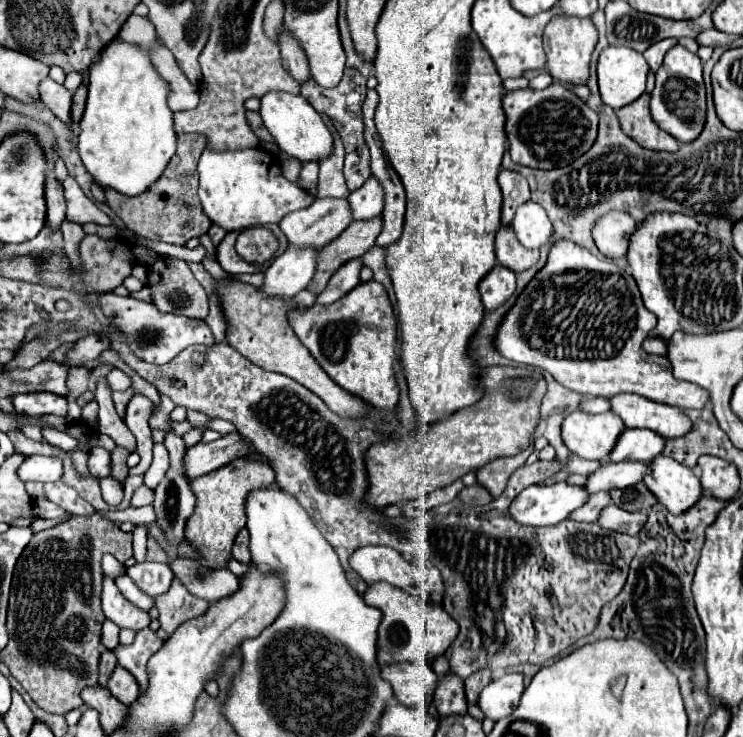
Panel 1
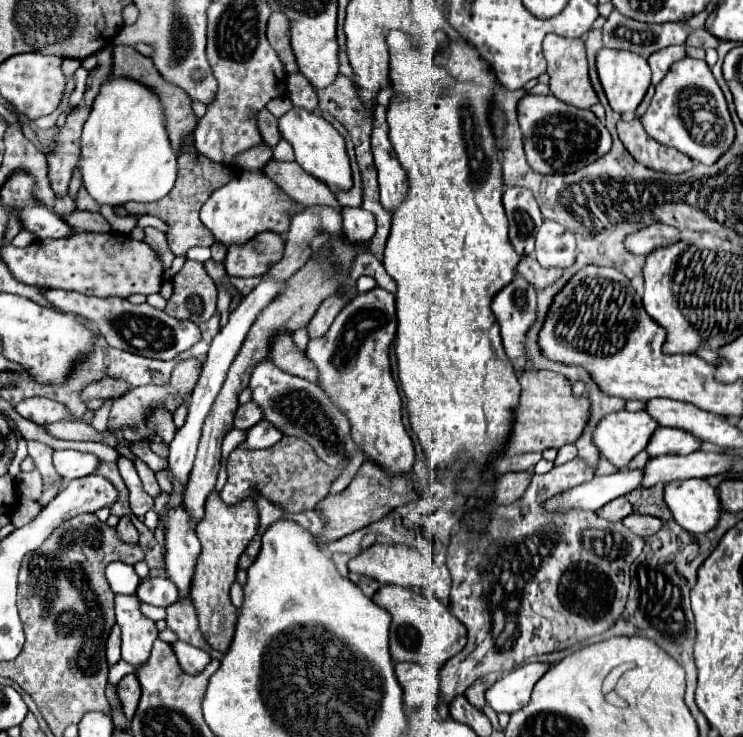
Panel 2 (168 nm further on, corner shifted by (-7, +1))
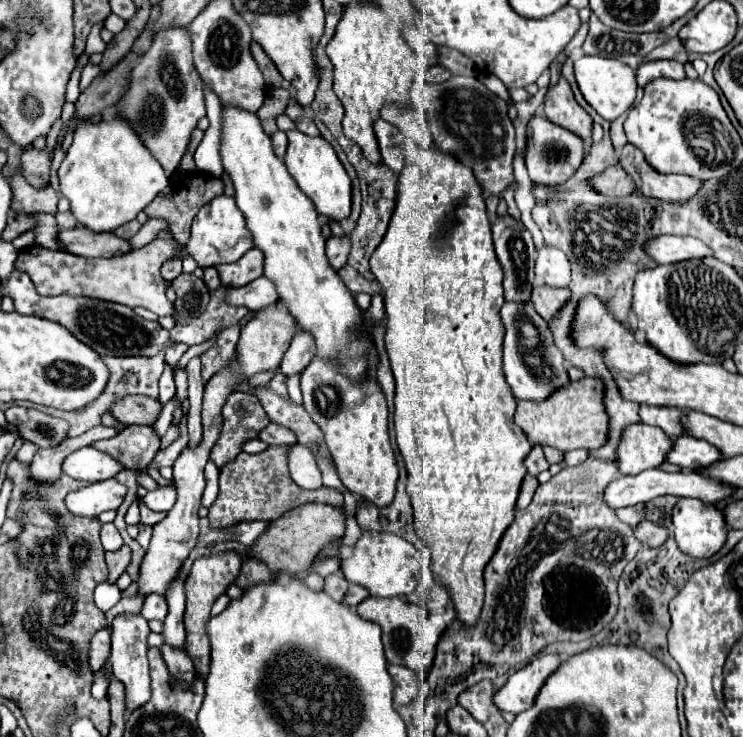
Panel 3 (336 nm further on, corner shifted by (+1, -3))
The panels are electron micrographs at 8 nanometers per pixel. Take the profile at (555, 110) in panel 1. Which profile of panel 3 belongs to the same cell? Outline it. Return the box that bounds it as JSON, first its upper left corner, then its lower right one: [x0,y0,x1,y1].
[525,116,585,184]

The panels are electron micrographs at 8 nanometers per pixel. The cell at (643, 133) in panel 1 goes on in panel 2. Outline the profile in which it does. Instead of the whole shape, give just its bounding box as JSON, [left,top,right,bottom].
[617,118,695,174]

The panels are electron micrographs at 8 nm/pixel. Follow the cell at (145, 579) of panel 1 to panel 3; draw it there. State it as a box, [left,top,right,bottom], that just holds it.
[141,594,167,622]

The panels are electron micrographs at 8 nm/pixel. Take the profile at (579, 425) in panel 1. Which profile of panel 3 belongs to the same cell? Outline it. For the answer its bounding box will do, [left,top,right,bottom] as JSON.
[617,424,673,476]

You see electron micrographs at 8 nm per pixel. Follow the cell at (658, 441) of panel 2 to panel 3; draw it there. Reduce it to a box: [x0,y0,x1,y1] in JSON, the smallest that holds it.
[669,434,723,470]

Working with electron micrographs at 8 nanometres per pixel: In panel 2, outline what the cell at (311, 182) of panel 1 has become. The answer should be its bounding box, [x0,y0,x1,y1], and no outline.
[263,160,341,210]

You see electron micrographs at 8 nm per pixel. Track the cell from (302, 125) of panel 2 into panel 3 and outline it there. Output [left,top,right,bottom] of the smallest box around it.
[283,130,351,222]

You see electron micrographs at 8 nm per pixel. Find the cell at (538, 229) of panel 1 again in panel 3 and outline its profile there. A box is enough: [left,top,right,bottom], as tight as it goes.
[535,246,571,288]

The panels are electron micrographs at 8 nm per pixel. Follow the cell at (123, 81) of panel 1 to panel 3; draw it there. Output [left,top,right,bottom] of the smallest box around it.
[59,116,169,232]

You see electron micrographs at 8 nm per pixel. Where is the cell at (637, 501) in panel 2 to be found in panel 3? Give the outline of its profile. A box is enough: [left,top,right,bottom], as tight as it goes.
[647,496,679,530]

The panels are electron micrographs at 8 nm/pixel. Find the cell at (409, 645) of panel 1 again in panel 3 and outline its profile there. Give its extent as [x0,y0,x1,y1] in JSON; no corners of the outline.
[357,596,439,672]

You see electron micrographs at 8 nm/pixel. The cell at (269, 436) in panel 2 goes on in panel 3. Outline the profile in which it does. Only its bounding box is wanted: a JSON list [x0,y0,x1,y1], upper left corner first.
[259,422,297,446]

